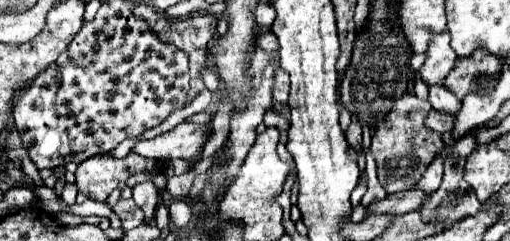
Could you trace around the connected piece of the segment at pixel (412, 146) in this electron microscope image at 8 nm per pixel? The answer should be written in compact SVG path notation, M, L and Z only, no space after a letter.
M405 93L399 101L395 101L389 115L375 129L375 135L371 141L371 151L377 161L379 181L383 183L387 193L397 193L397 191L415 187L417 181L421 179L423 171L427 169L427 165L437 155L437 151L441 151L441 147L445 147L441 133L437 133L425 125L429 111L431 111L429 101L421 101L415 95Z

